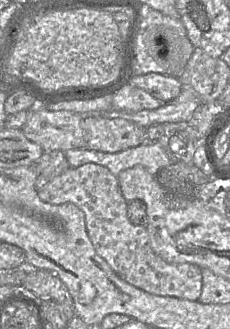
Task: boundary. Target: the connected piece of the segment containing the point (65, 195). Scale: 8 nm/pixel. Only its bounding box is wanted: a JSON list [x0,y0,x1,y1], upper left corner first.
[38,163,202,301]

